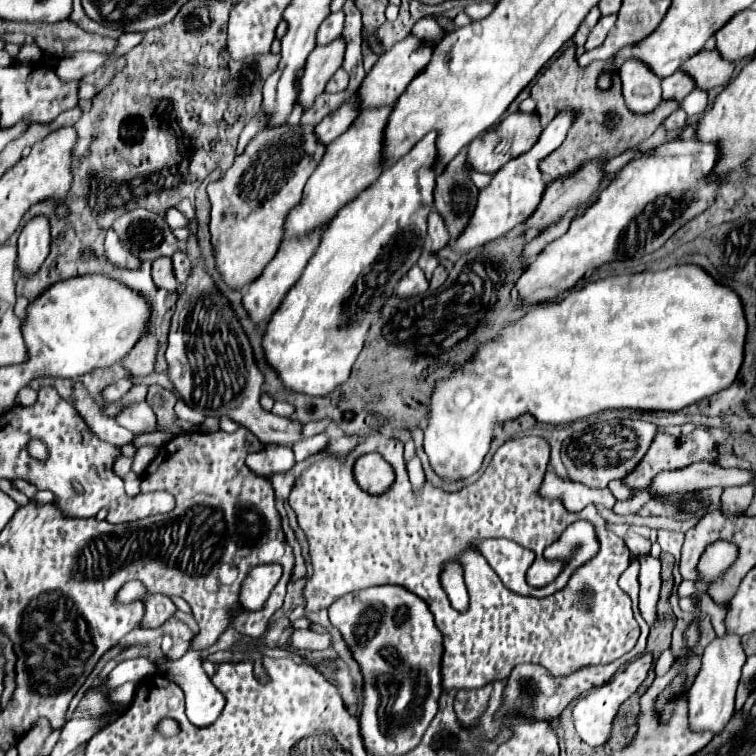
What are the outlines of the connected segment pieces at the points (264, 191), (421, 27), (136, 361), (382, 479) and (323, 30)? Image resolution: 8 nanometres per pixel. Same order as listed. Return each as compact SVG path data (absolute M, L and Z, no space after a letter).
M299 124L299 126L275 126L269 130L259 132L239 154L233 162L233 166L219 178L217 182L211 182L207 186L207 194L211 200L211 236L213 236L213 252L215 262L221 272L221 278L233 288L245 288L251 284L257 274L265 268L265 264L277 254L277 248L283 240L283 226L285 218L301 202L301 190L307 182L307 178L313 174L315 166L319 166L321 156L325 154L325 146L317 142L317 136L313 136L315 126L311 124Z
M423 18L413 26L411 34L417 36L419 40L441 40L443 28L437 24L435 18Z
M153 324L153 330L127 354L127 358L123 360L123 368L131 376L149 374L155 366L155 350L157 350L157 340L155 340L155 324Z
M379 454L359 456L355 462L355 478L357 486L373 496L385 494L385 490L395 482L393 468Z
M331 12L323 24L319 26L319 32L317 32L317 44L329 44L333 42L335 38L339 38L343 34L343 20L345 20L345 14L343 12Z

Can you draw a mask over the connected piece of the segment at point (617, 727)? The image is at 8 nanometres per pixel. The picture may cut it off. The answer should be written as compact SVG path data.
M643 688L633 694L627 702L623 702L615 722L613 722L613 736L609 742L611 750L621 750L621 746L629 746L629 738L633 738L633 730L637 730L637 706Z

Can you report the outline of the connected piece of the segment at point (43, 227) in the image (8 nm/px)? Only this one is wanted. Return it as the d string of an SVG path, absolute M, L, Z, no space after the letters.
M37 216L31 222L27 222L17 242L17 254L19 254L17 272L21 276L29 278L41 268L41 262L45 262L49 254L49 242L51 242L51 236L49 236L47 218Z

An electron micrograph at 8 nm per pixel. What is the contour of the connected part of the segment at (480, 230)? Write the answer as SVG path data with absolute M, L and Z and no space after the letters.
M575 108L561 110L551 120L551 124L541 132L541 138L537 140L533 150L527 150L525 154L521 154L521 158L515 158L513 162L507 162L499 172L493 174L491 184L479 192L477 208L475 208L475 214L471 216L471 220L469 220L469 226L465 228L465 232L457 240L451 242L451 246L455 250L467 252L467 250L479 248L485 242L495 240L495 238L503 236L505 232L509 232L511 228L515 228L517 224L525 222L537 210L537 206L543 198L543 192L547 188L547 184L543 180L543 174L539 170L539 162L561 146L561 142L565 140L565 134L569 132L569 126L573 124L575 114L577 114Z

